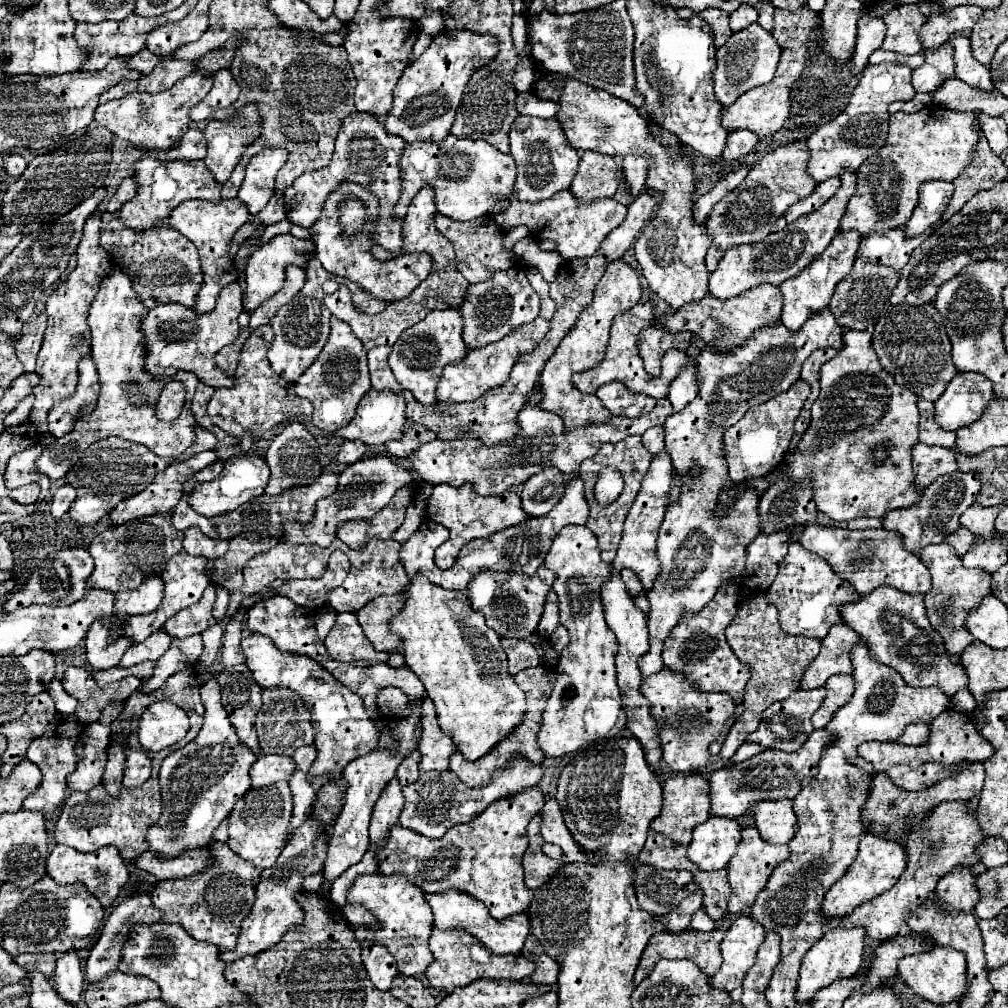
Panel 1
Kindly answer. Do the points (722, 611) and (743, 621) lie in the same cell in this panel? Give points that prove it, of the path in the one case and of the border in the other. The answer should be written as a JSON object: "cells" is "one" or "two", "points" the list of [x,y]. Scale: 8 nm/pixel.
{"cells":"two","points":[[739,598],[734,619],[726,628],[726,638],[738,660],[746,664],[751,672],[750,679],[744,690],[743,701]]}

